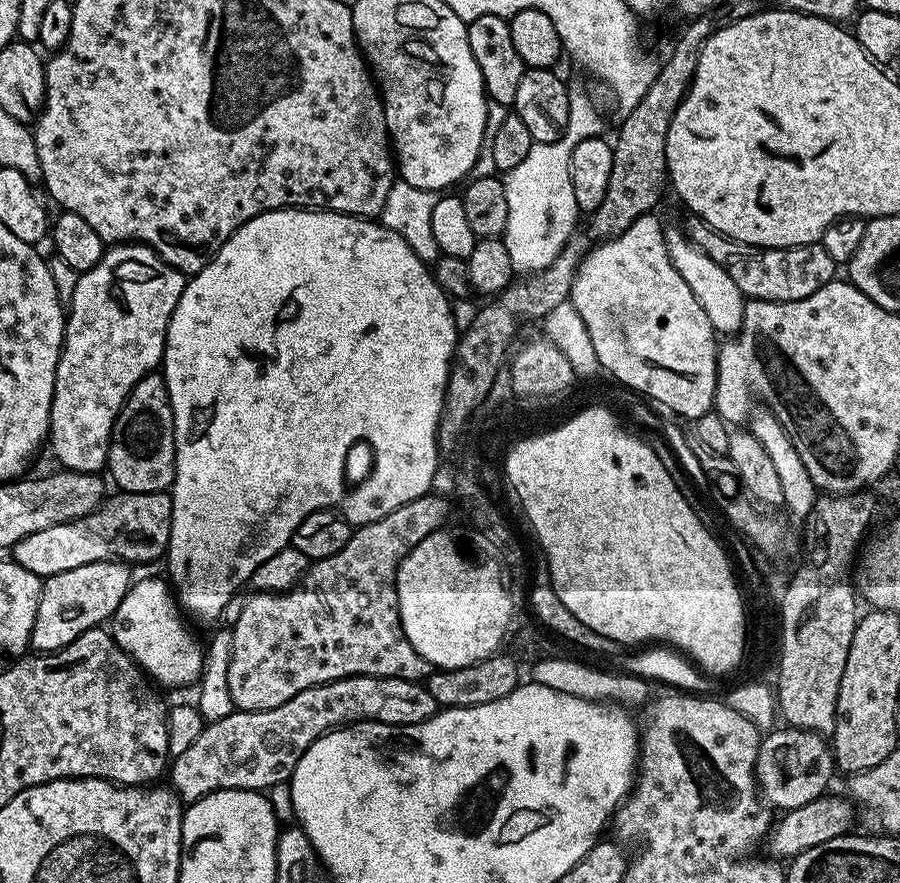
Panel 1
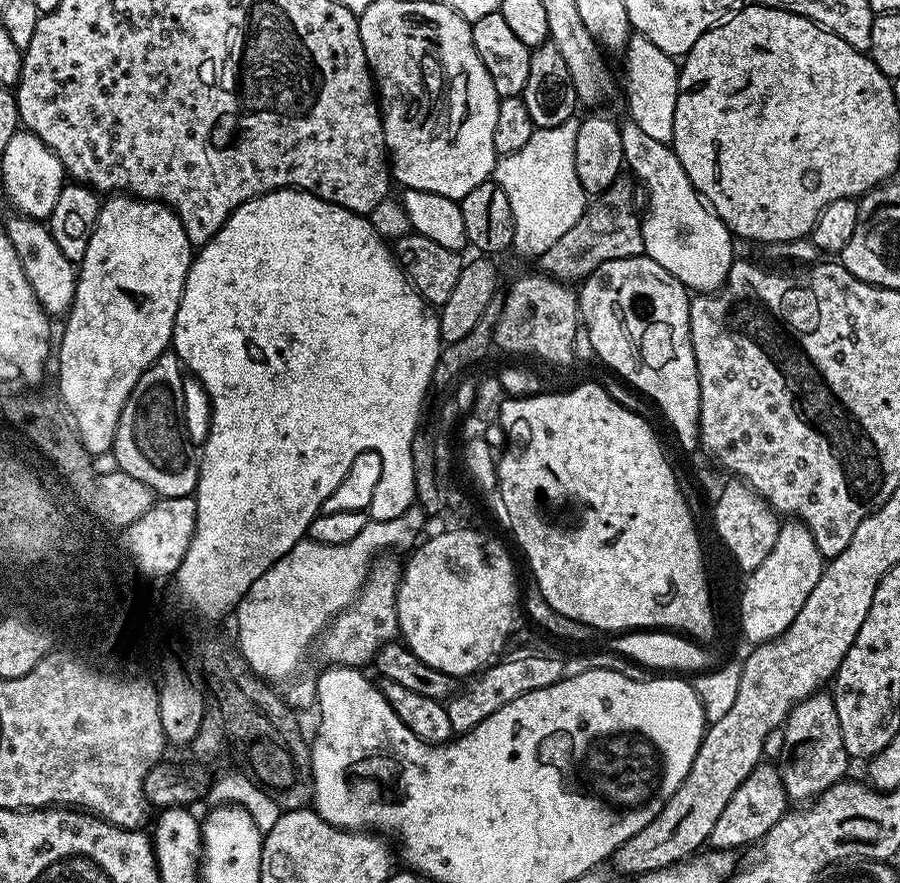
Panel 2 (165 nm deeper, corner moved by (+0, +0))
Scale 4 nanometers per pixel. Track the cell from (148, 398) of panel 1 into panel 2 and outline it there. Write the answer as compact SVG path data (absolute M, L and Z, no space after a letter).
M175 351L162 353L138 378L122 414L112 443L111 455L121 472L146 482L157 497L190 496L196 491L200 462L184 421L184 376L186 369Z

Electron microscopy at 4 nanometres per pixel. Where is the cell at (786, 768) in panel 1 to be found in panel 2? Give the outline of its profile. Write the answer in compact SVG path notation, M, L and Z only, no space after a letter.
M762 762L751 772L746 782L734 790L734 798L726 802L726 810L718 814L718 822L714 822L714 830L708 836L708 844L713 849L741 850L747 844L755 845L789 811L790 801L780 777L780 768L768 763L772 762Z

